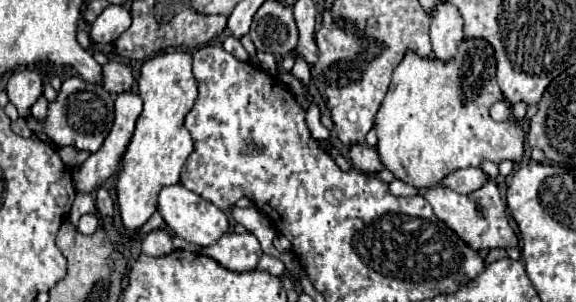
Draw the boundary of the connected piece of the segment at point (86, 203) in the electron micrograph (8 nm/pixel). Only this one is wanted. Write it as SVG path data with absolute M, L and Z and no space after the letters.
M77 193L75 200L72 204L69 218L71 223L74 225L74 227L77 229L79 218L81 215L88 213L92 210L92 213L96 209L95 200L91 195L81 195L82 193Z

